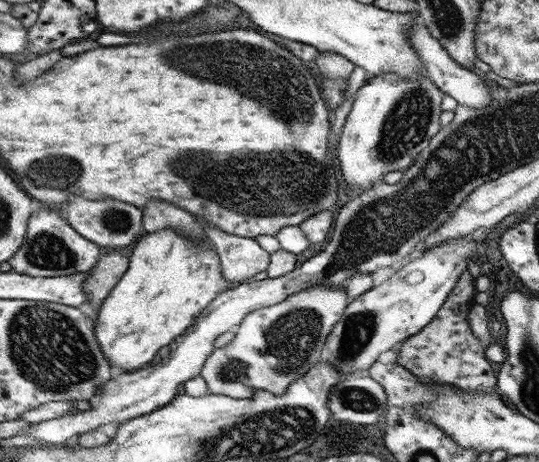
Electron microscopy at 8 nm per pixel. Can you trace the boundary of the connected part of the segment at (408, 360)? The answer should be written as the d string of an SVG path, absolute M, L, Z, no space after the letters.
M466 271L433 321L420 333L404 340L398 350L396 363L406 367L406 370L413 371L418 377L433 377L437 382L453 383L464 390L495 392L496 374L490 362L484 358L484 348L480 346L478 338L472 336L468 324L472 294L474 294L474 278Z

